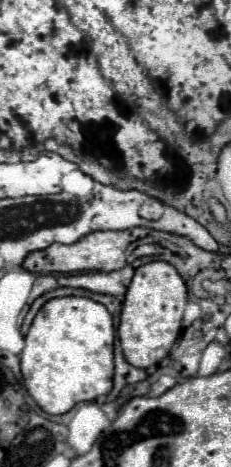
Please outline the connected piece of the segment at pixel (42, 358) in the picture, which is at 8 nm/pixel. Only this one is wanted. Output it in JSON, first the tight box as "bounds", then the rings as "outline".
{"bounds":[19,297,115,415],"outline":[[[57,297],[49,299],[35,315],[27,335],[25,347],[19,353],[21,375],[27,393],[49,415],[67,413],[79,401],[95,401],[99,395],[107,395],[113,387],[113,341],[115,329],[111,313],[89,297]]]}

